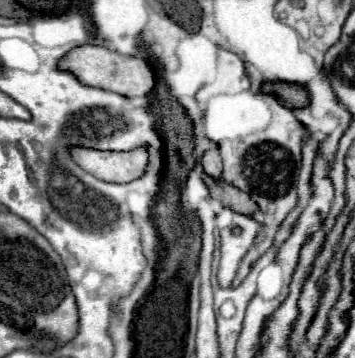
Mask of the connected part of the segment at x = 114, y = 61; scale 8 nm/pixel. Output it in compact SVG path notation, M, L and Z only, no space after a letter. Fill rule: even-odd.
M80 46L68 52L66 60L62 60L62 68L70 68L70 72L74 72L74 76L78 76L78 80L82 80L84 84L102 88L102 90L110 90L110 92L118 92L124 96L146 96L152 92L154 88L154 74L150 70L150 66L146 64L146 60L142 58L132 58L132 56L122 56L110 48L104 46Z

